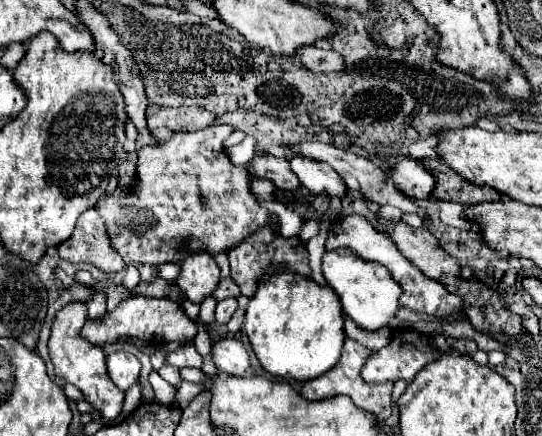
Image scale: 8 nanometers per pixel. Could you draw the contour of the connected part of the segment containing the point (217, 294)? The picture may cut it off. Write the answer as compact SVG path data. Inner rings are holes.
M224 278L224 280L218 282L218 286L212 292L212 296L216 300L224 300L224 298L230 298L230 296L240 296L240 290L238 290L238 286L230 278Z

